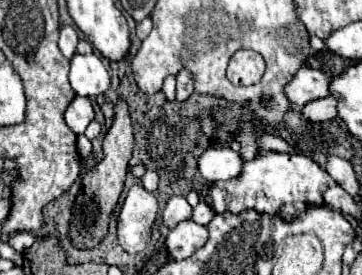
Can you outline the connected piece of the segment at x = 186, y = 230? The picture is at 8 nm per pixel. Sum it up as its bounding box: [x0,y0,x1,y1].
[166,219,208,259]

